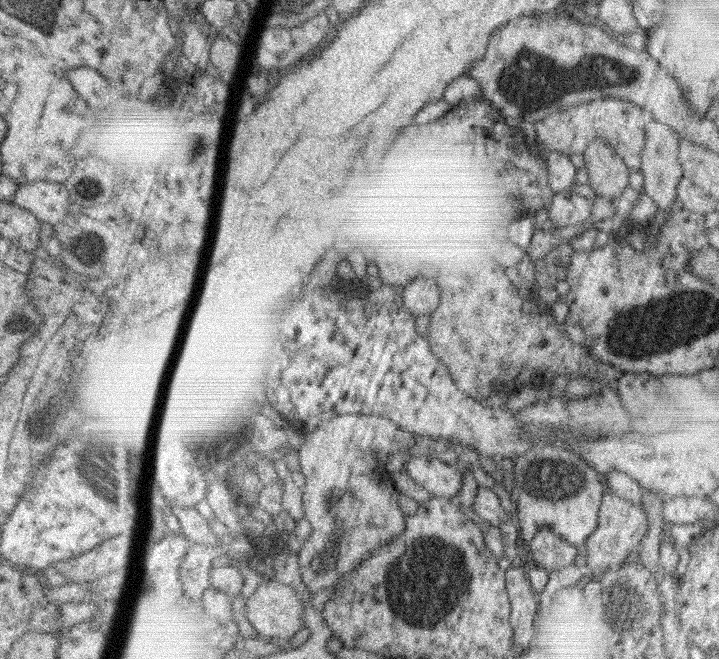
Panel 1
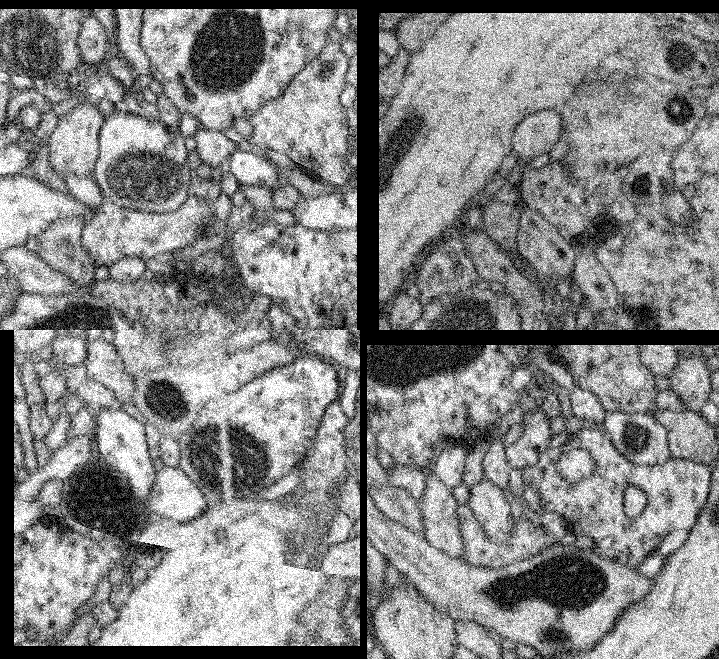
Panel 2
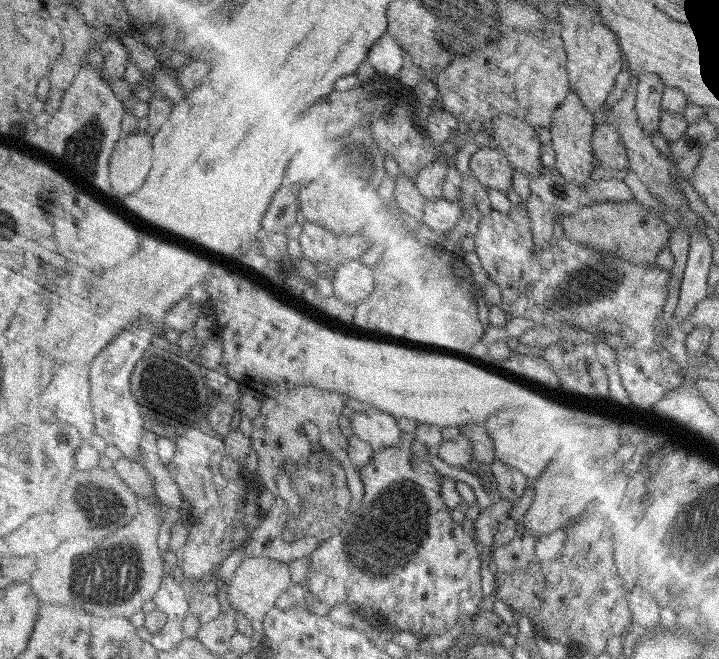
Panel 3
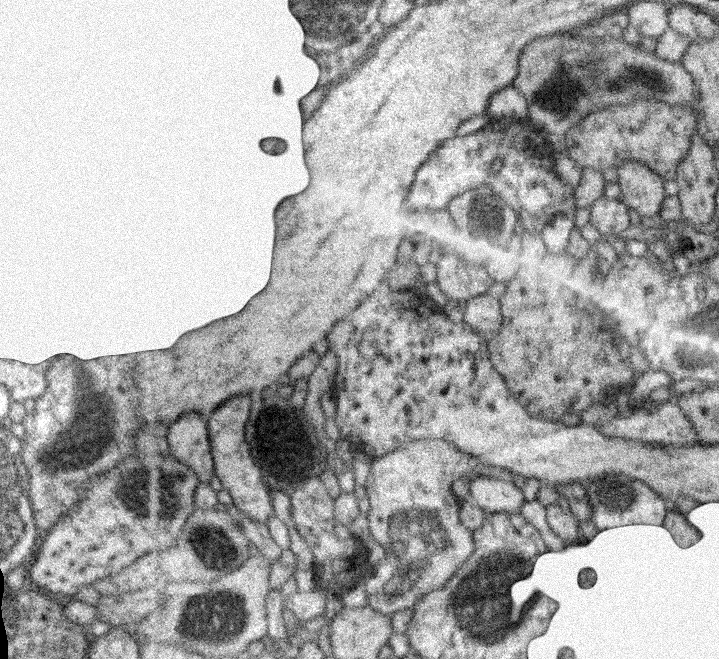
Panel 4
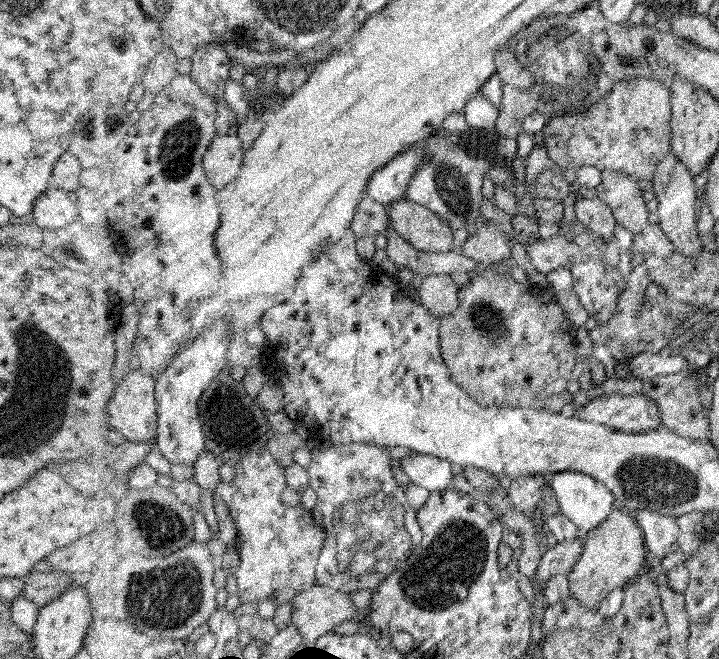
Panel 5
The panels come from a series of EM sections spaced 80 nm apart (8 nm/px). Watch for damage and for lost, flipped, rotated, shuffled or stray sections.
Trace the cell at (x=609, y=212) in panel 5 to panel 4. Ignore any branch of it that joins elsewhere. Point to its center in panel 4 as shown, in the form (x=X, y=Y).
(x=609, y=216)

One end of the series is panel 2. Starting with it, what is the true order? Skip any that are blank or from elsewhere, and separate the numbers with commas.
2, 1, 4, 3, 5

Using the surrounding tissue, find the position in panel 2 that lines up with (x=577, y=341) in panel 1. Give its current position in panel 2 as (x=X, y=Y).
(x=132, y=317)

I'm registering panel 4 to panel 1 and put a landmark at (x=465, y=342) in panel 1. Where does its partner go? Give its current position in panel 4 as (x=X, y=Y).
(x=529, y=361)

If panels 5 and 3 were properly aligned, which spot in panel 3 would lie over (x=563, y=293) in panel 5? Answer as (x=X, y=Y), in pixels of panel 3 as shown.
(x=468, y=254)

